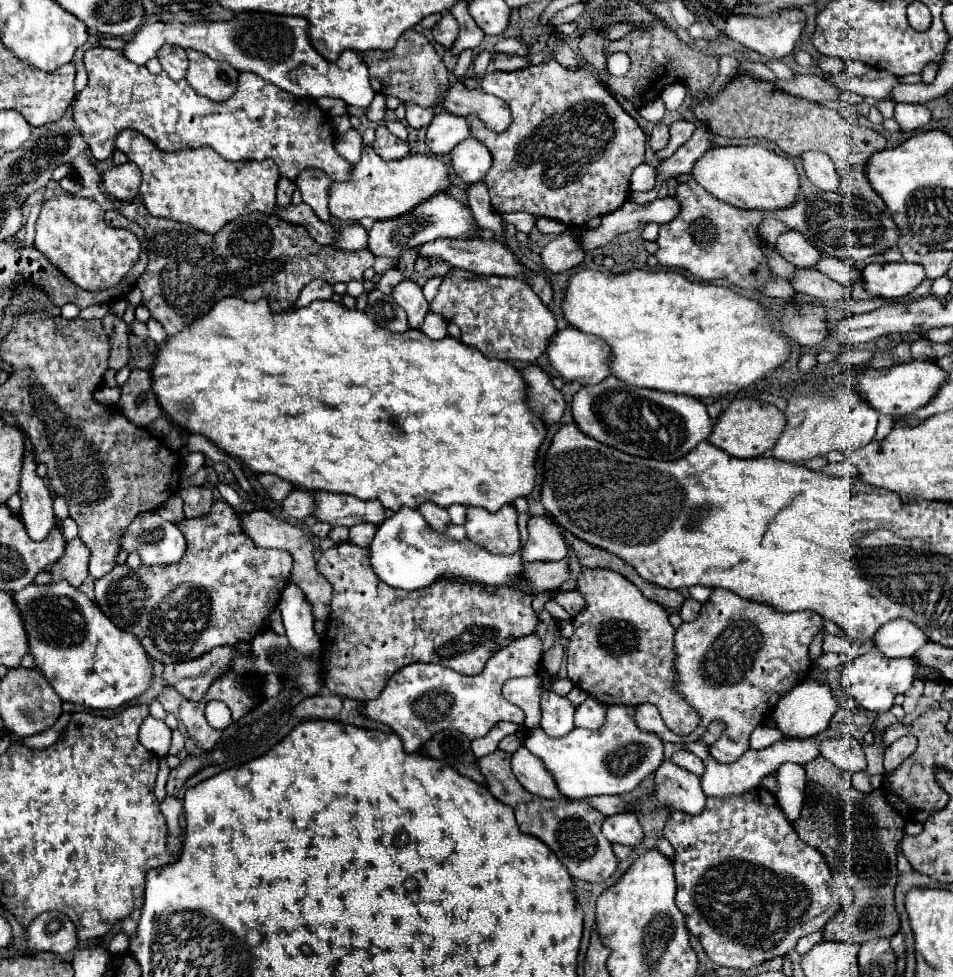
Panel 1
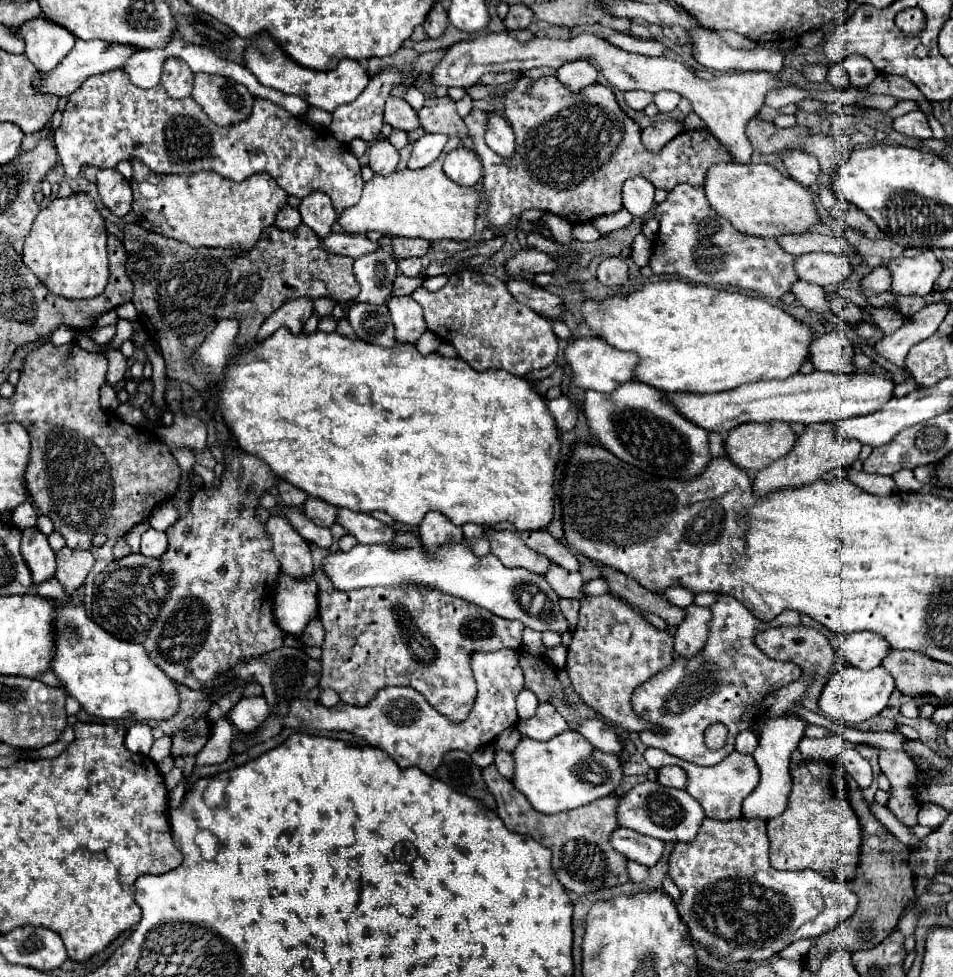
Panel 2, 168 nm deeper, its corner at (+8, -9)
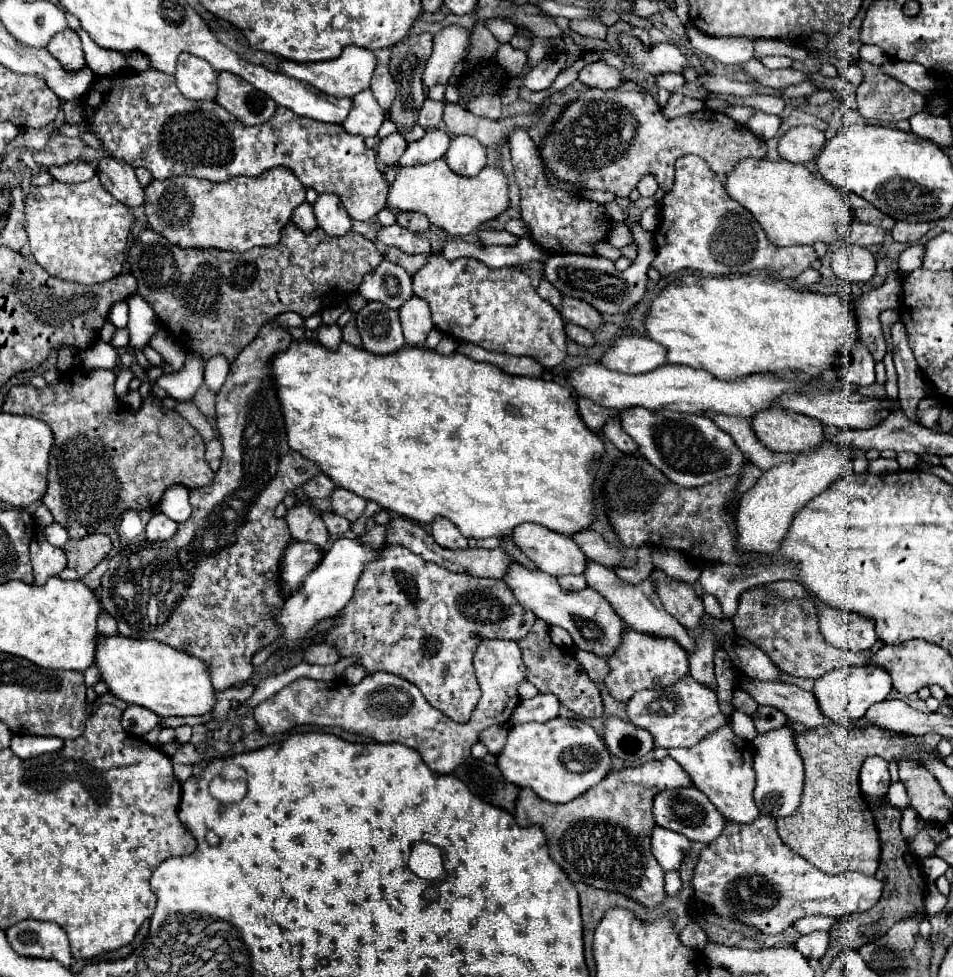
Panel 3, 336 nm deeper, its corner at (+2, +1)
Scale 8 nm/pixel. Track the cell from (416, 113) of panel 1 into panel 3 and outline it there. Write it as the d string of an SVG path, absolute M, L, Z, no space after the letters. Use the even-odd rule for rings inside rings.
M378 64L378 66L376 66L376 72L374 72L374 76L372 76L370 90L372 90L374 98L378 100L378 104L380 104L384 110L390 110L390 104L392 104L394 92L396 92L396 84L394 84L394 80L392 80L386 64Z

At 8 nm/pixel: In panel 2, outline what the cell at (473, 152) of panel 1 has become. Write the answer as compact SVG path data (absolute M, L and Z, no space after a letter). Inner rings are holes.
M460 146L446 154L444 172L460 186L474 186L482 178L482 162L472 150Z

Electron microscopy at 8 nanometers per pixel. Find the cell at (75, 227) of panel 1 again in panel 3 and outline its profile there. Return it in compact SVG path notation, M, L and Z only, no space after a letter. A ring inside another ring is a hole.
M96 176L80 184L52 180L48 186L32 188L26 196L24 228L32 258L50 276L62 280L96 284L118 276L126 258L132 226L132 210L104 190Z

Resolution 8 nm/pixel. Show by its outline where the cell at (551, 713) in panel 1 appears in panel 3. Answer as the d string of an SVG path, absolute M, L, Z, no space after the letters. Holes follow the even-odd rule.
M538 694L530 700L520 700L518 706L512 712L512 724L522 724L522 722L546 722L558 716L560 702L552 694Z

